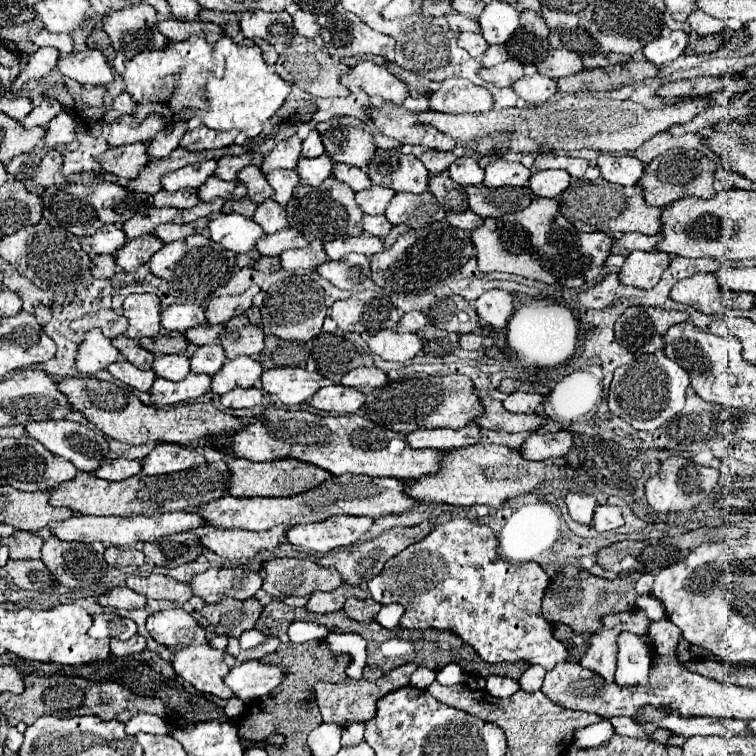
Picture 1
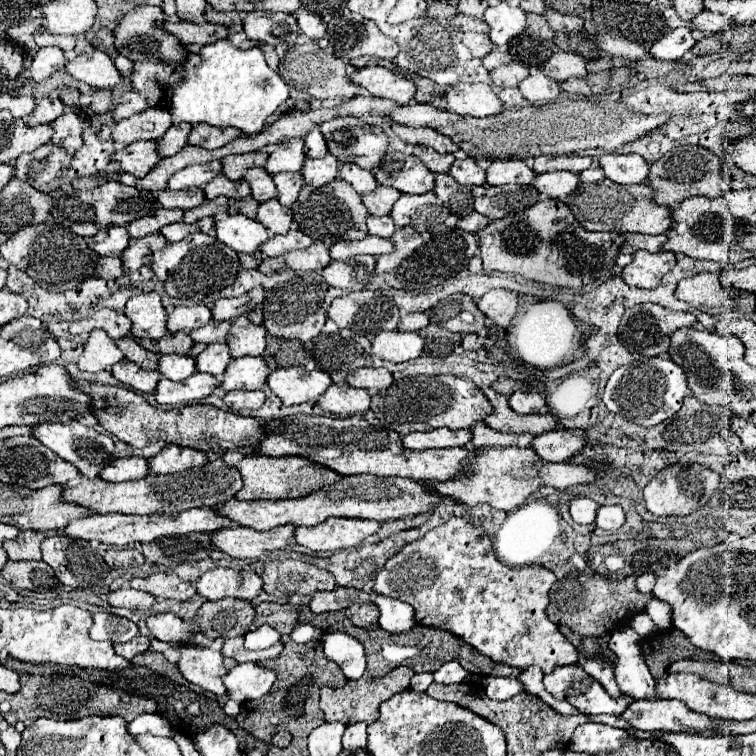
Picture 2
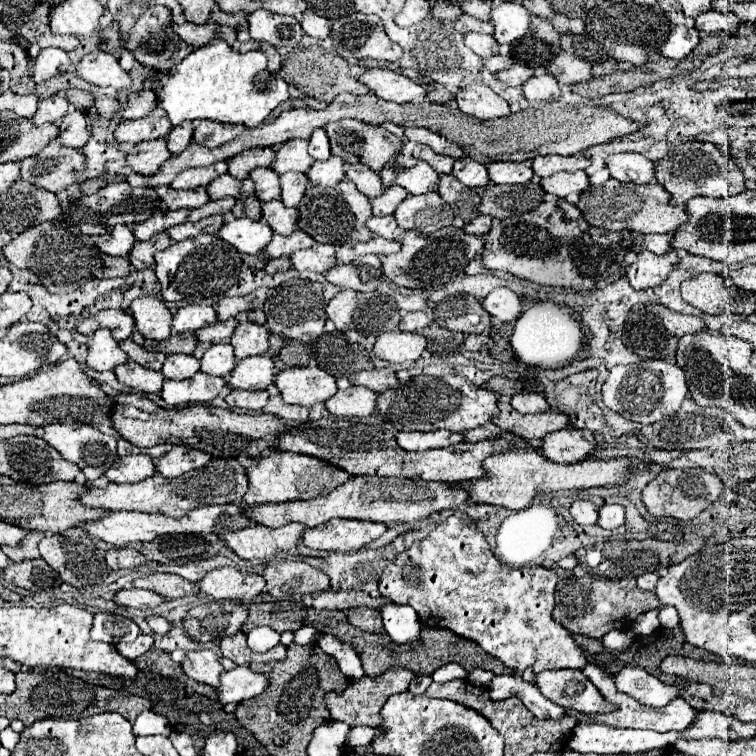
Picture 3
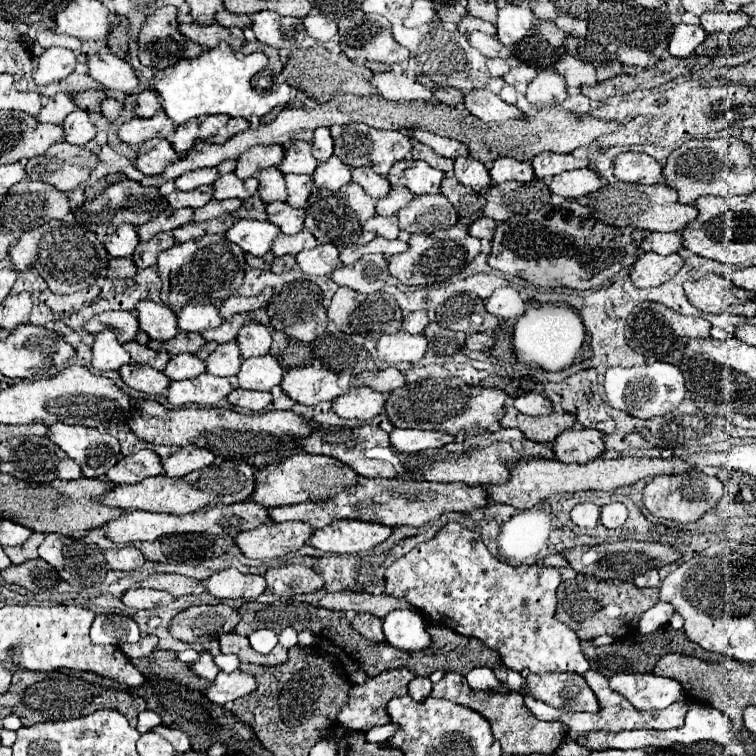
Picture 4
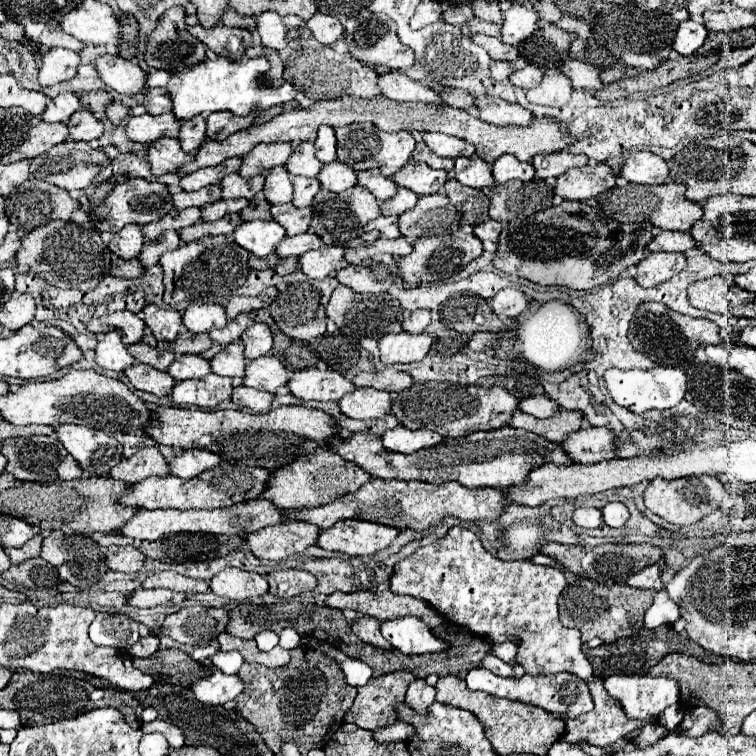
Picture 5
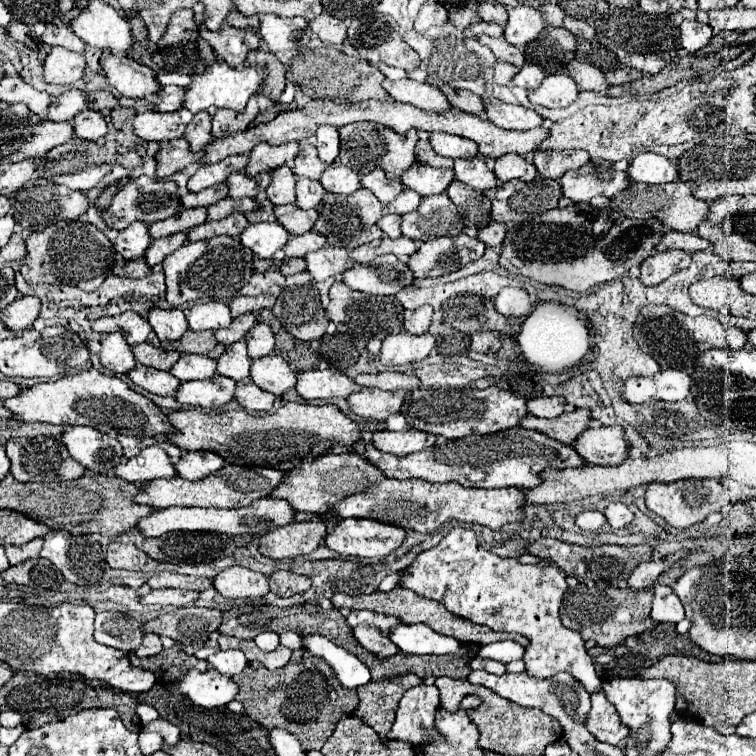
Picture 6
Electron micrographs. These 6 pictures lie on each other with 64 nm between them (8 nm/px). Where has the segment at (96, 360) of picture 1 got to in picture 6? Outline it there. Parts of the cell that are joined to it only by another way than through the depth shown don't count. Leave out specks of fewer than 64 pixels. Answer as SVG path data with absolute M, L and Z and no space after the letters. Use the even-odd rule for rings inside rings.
M112 332L102 338L100 364L114 374L124 374L136 366L136 358L120 332Z

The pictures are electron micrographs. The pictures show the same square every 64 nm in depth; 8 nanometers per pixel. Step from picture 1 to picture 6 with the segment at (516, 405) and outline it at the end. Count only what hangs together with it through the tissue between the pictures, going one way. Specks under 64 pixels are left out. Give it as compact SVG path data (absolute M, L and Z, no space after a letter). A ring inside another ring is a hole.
M542 396L542 398L528 400L528 412L538 418L556 418L564 412L564 408L566 408L566 400L558 396L552 396L552 398Z

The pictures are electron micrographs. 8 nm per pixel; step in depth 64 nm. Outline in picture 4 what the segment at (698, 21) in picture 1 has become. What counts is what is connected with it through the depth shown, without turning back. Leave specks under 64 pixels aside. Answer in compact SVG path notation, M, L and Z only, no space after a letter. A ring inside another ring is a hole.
M714 10L704 12L700 16L700 26L712 34L712 32L736 32L750 24L750 18L744 12L726 12L726 10Z

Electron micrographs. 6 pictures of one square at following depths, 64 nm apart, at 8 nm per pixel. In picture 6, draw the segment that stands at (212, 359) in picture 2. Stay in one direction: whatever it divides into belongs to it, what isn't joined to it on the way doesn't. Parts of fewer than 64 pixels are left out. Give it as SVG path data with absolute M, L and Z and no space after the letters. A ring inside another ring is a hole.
M236 342L224 350L224 354L216 360L216 372L220 376L228 376L232 380L248 380L250 376L250 358L246 354L246 342Z

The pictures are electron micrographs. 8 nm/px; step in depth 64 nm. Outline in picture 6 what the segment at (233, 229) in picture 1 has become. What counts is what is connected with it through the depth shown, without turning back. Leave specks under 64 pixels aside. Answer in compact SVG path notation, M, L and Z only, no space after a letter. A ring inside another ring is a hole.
M256 222L248 224L244 232L240 232L240 242L254 252L258 258L272 258L276 252L288 242L288 232L278 222Z

